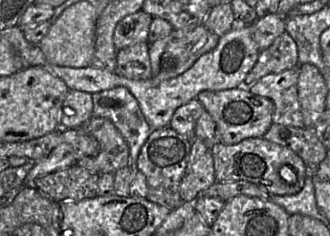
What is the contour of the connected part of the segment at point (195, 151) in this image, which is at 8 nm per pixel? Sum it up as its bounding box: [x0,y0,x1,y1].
[180,138,216,203]

